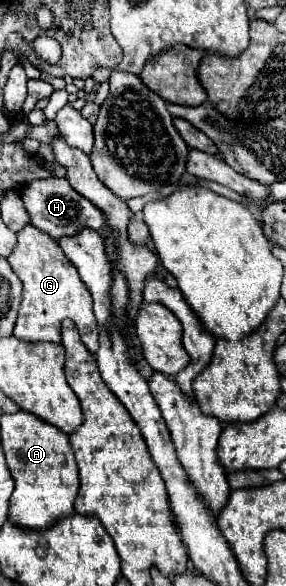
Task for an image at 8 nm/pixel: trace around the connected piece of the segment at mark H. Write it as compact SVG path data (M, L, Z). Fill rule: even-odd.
M47 177L47 179L29 181L21 189L21 199L31 217L31 225L45 231L53 239L61 239L65 235L75 235L83 227L91 227L91 229L99 231L105 225L105 217L101 217L101 211L91 201L85 201L85 197L81 197L69 185L69 181L65 177Z

